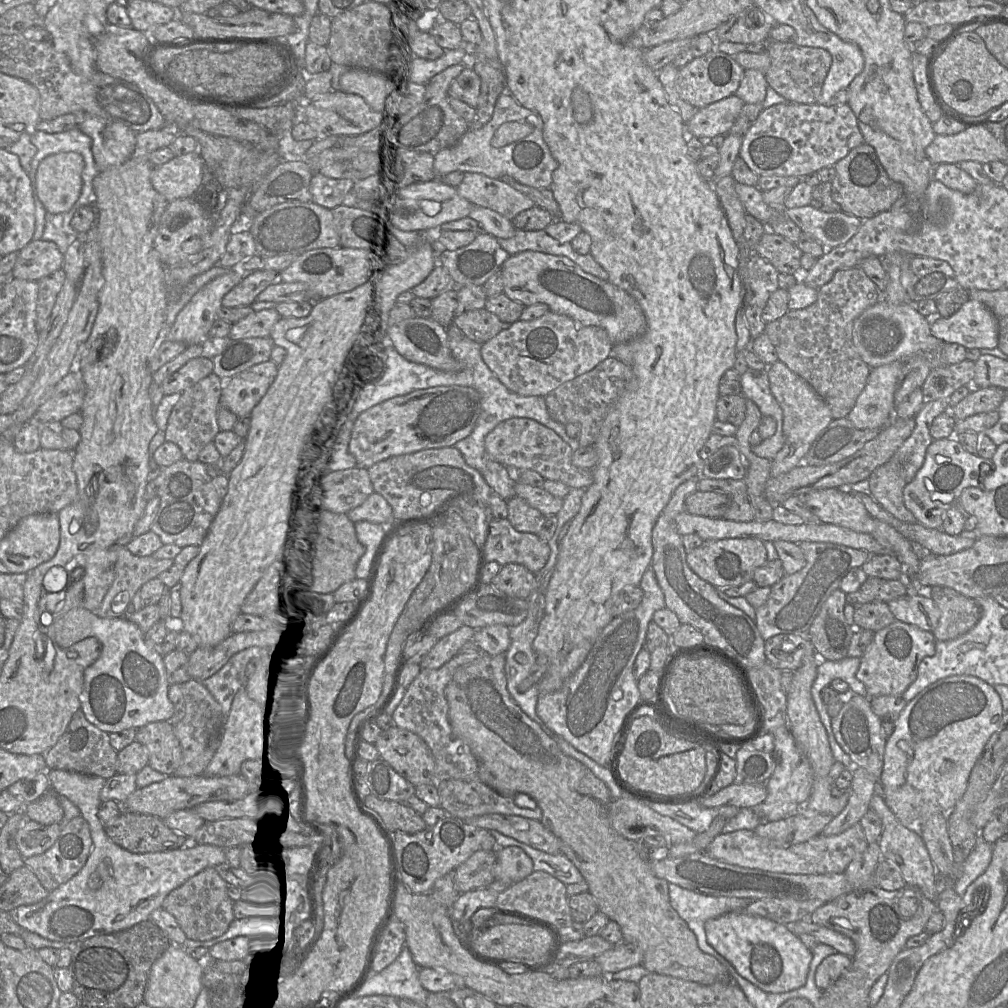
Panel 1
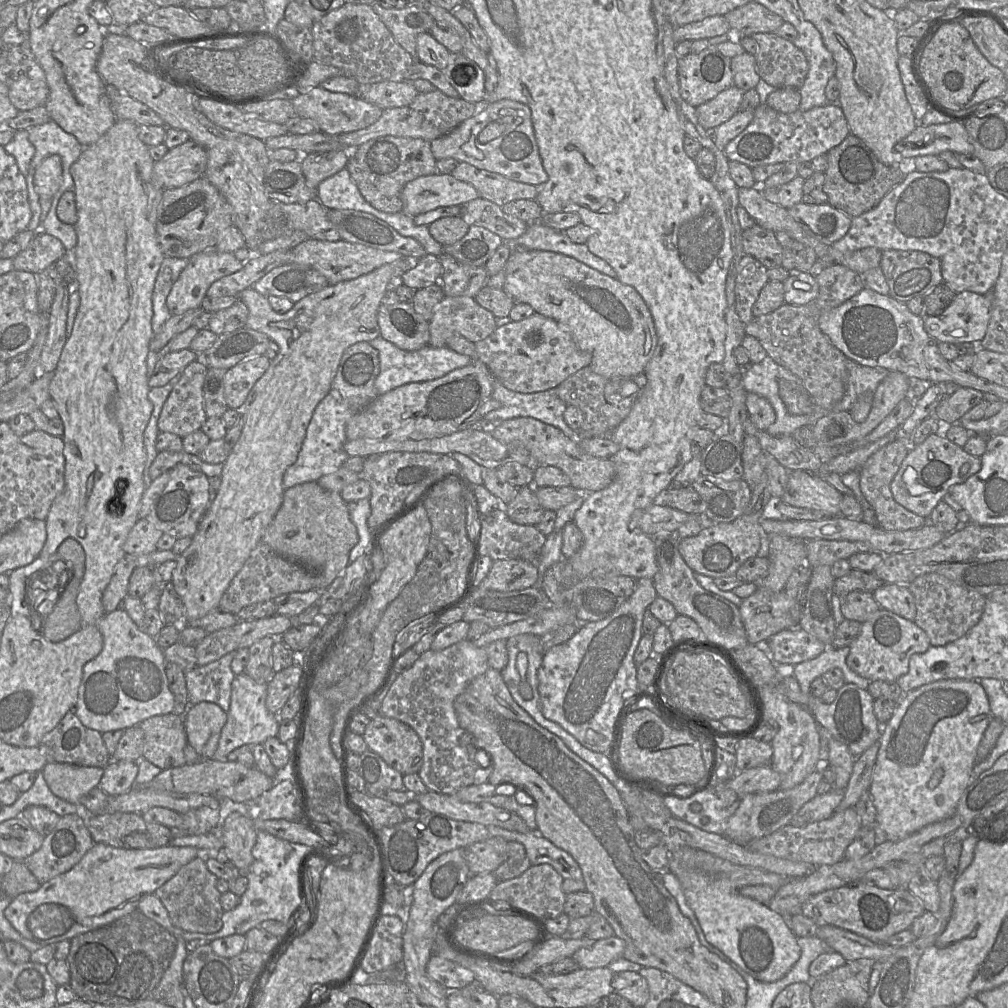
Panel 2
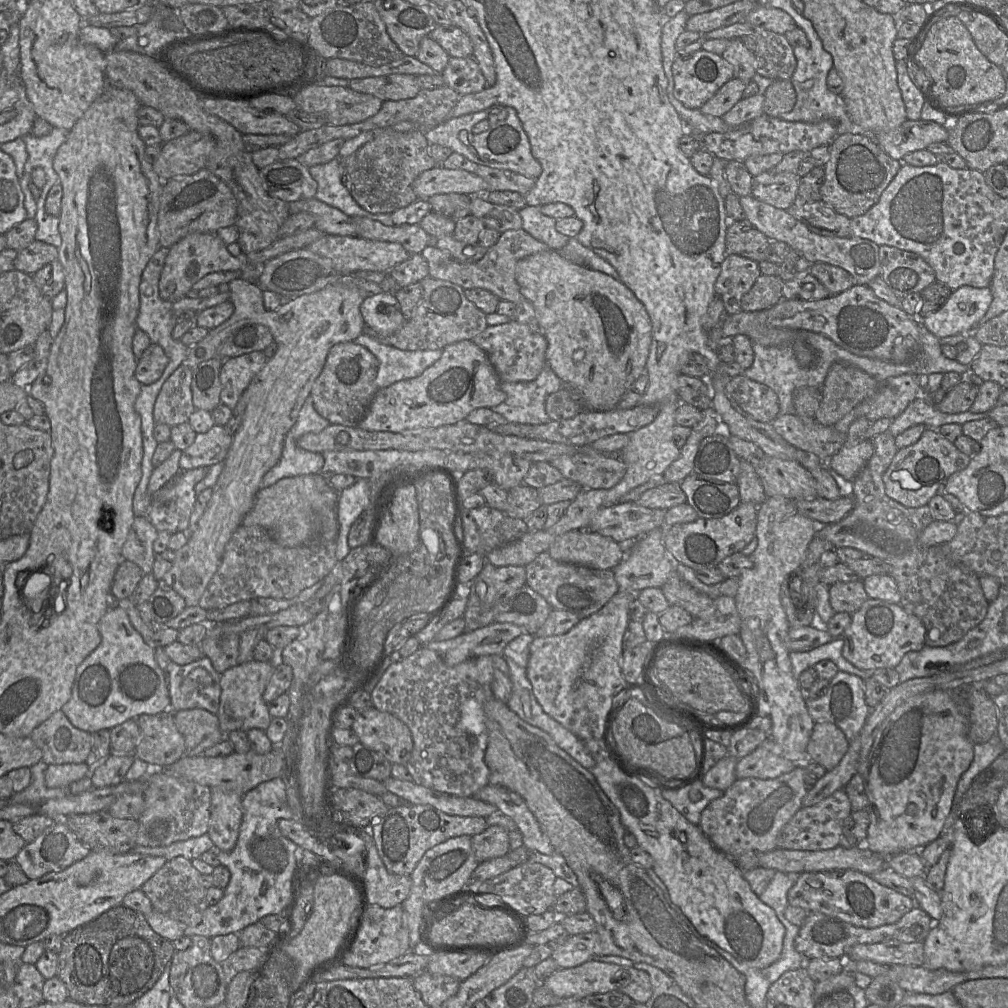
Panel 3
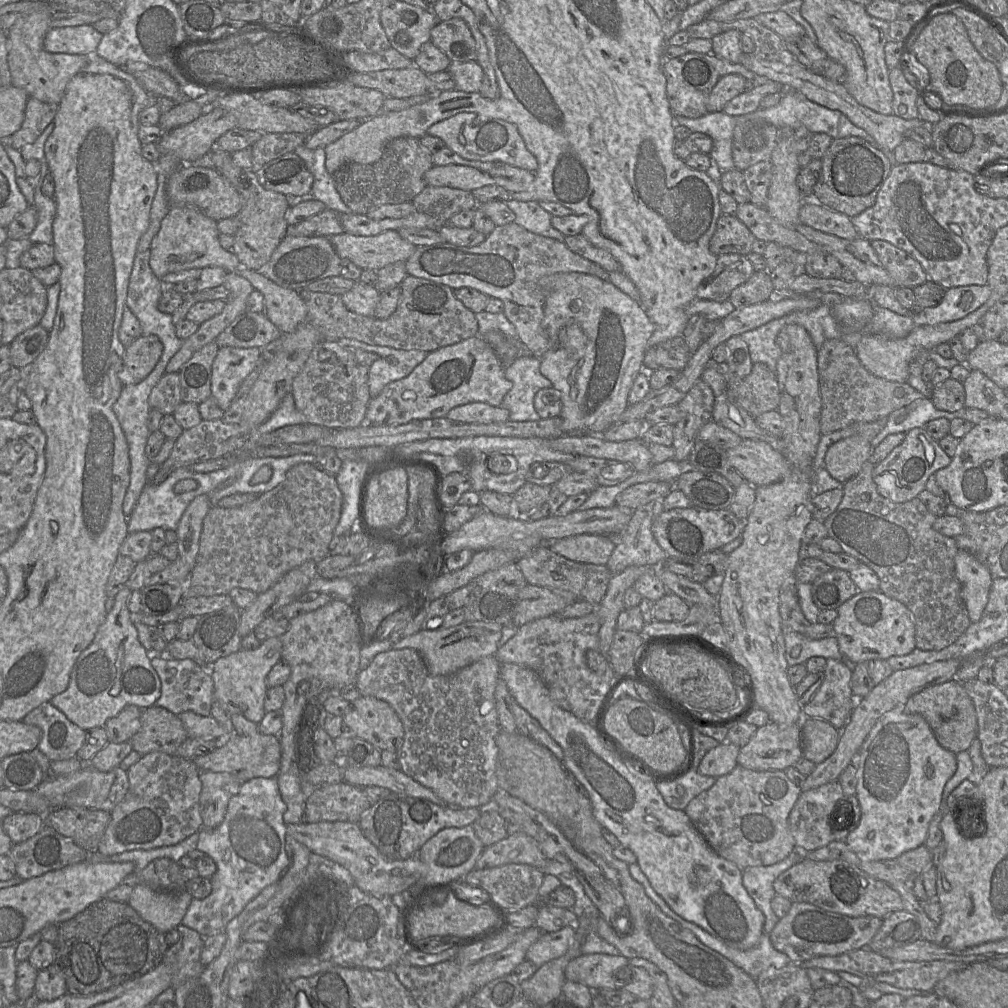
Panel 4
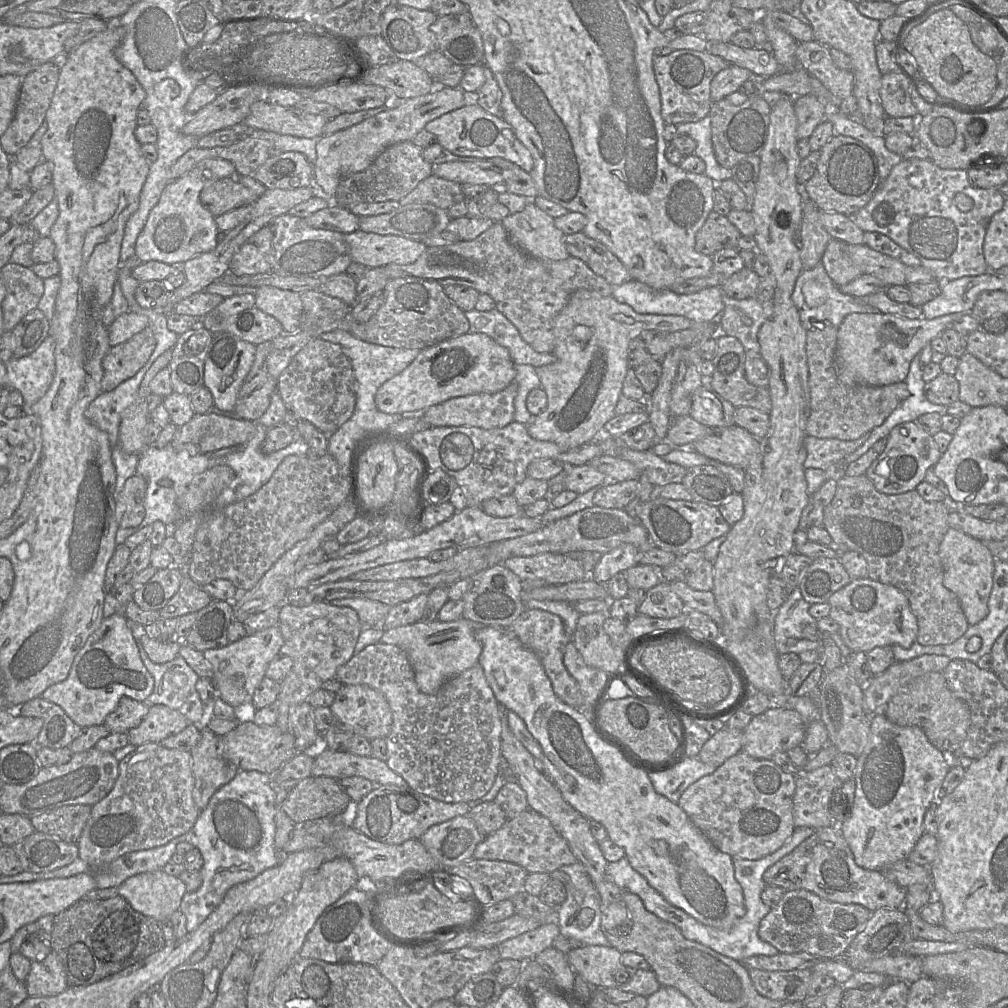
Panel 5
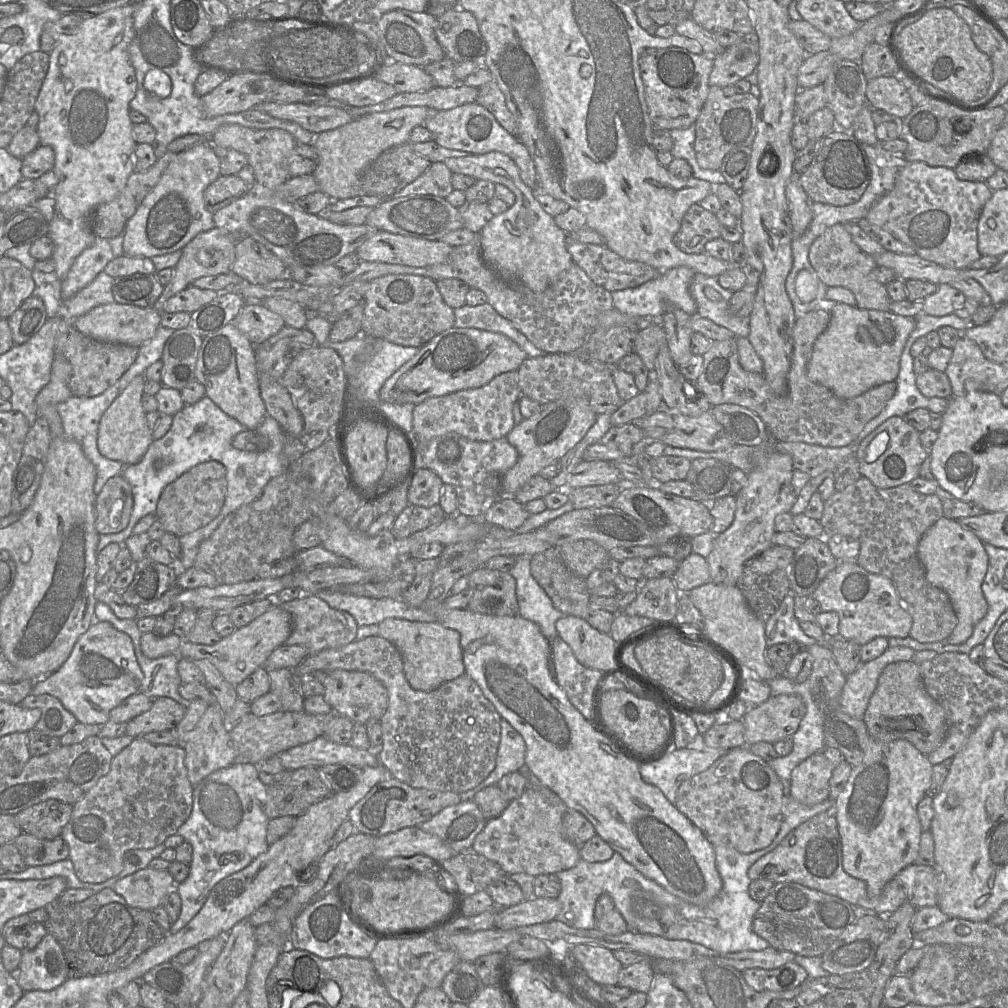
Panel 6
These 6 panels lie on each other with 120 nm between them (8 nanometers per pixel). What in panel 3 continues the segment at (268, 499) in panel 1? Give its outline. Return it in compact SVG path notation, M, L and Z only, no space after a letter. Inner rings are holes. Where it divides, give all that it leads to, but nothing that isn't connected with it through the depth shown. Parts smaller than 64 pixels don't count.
M234 279L227 284L227 291L234 305L233 314L221 325L209 330L203 340L188 347L182 365L192 368L217 357L219 347L228 335L247 323L266 326L277 344L277 351L243 393L246 408L242 422L233 436L211 499L195 530L188 533L189 541L176 552L172 567L161 582L180 594L187 606L198 606L219 567L226 544L252 509L263 476L280 460L285 437L310 396L330 348L340 342L353 342L364 333L365 327L360 312L365 297L345 285L328 285L319 291L291 299L275 311L264 307L263 290L255 282Z

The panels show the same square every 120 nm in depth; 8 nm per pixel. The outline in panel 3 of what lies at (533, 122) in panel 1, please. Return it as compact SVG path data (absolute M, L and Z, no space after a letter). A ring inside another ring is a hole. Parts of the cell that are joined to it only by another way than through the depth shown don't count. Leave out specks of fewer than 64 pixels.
M493 105L485 110L479 112L473 112L466 115L451 118L440 125L429 129L424 132L424 136L429 145L438 144L450 148L453 152L461 154L466 159L484 166L491 168L509 170L519 173L529 178L537 179L542 173L542 167L540 163L533 157L531 153L531 146L527 134L525 133L521 121L514 108ZM487 120L489 127L486 131L475 134L472 129L480 121Z

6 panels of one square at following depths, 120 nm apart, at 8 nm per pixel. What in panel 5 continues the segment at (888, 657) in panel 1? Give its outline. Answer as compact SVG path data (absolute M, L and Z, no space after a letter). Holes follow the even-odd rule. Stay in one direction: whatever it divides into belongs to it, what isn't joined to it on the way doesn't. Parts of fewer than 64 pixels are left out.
M870 578L852 579L828 601L829 617L839 626L839 634L852 652L865 652L881 646L910 648L918 635L917 618L906 595L897 587Z

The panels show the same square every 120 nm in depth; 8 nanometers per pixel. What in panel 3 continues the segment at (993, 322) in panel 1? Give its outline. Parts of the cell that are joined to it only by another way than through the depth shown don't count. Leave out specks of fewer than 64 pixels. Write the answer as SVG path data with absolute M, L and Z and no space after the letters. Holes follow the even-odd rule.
M961 286L938 310L923 317L926 328L939 339L953 335L974 335L992 302L991 288Z

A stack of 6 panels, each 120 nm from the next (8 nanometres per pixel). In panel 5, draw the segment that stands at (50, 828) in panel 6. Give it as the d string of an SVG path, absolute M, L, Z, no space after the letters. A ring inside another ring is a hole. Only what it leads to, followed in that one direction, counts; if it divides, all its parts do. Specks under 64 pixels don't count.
M65 805L30 818L37 832L77 843L91 814L92 805Z

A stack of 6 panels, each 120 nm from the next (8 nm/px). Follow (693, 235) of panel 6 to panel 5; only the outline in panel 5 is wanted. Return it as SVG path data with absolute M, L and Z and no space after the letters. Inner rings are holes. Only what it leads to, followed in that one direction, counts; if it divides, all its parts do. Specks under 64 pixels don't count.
M713 210L696 234L695 250L711 256L724 248L738 248L737 243L741 236L741 232L727 216Z

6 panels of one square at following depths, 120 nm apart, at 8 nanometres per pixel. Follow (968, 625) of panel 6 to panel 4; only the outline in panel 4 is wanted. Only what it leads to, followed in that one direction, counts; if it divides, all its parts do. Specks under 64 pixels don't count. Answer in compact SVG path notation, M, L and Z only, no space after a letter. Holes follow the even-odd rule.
M964 549L958 550L954 564L970 620L977 622L986 610L994 578L985 564Z

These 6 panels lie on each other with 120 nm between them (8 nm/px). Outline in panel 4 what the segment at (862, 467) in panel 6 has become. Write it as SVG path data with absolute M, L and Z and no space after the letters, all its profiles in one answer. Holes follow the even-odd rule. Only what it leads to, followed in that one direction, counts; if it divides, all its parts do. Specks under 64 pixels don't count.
M913 428L906 433L904 441L896 446L889 455L873 468L872 478L878 493L896 503L916 498L926 489L928 478L939 469L947 467L952 458L947 455L924 428Z

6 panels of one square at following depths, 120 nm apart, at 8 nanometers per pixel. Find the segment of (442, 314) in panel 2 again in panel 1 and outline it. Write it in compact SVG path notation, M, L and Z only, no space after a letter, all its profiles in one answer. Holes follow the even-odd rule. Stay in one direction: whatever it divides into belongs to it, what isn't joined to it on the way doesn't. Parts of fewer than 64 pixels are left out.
M484 308L458 313L452 324L457 326L465 337L481 345L509 326Z

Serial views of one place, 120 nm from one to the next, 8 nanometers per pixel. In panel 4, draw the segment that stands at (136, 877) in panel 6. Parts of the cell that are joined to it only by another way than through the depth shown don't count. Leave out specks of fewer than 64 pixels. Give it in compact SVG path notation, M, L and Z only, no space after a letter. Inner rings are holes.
M137 884L128 903L145 921L166 933L182 923L192 898L187 890L160 891Z

